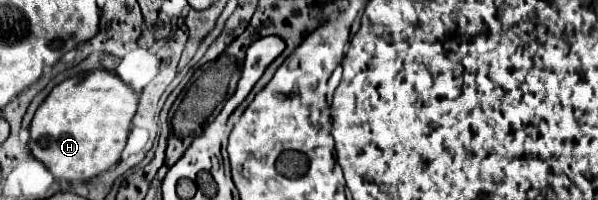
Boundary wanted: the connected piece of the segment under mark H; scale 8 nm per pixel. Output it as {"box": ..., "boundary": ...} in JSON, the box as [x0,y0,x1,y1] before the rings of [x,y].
{"box":[31,70,139,180],"boundary":[[[93,70],[83,80],[63,80],[57,84],[51,94],[45,98],[45,102],[37,108],[33,122],[31,122],[31,150],[37,160],[41,160],[55,180],[91,180],[101,172],[107,172],[111,166],[115,166],[121,158],[121,152],[127,144],[129,128],[133,122],[133,116],[137,114],[139,96],[133,88],[129,88],[115,72],[109,70]]]}

